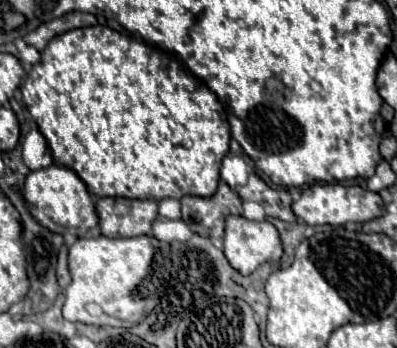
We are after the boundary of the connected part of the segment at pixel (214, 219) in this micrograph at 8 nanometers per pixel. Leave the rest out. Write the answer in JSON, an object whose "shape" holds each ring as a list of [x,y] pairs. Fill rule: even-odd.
{"shape":[[[220,181],[218,191],[212,197],[192,197],[184,195],[182,203],[182,221],[200,237],[222,237],[226,215],[242,213],[242,199]]]}

